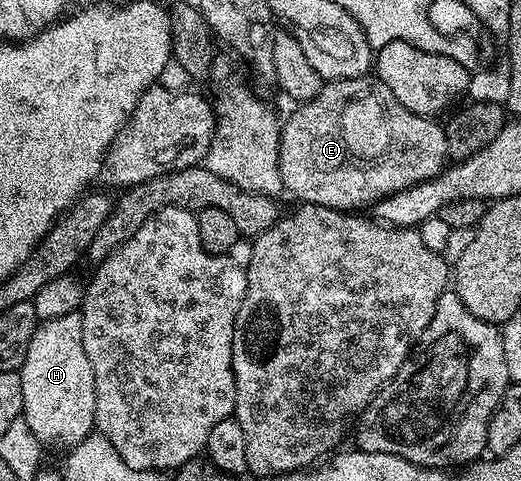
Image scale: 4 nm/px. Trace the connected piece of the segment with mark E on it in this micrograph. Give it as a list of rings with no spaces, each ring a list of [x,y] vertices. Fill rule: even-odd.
[[[367,75],[365,77],[357,77],[356,79],[327,81],[323,84],[322,90],[312,100],[301,102],[295,109],[298,110],[287,121],[285,118],[284,124],[280,129],[278,162],[280,163],[280,175],[282,176],[283,186],[287,190],[291,189],[299,197],[297,199],[299,202],[308,205],[323,205],[329,209],[341,209],[343,211],[357,210],[357,205],[370,207],[384,197],[391,197],[393,193],[404,191],[408,187],[420,184],[422,181],[432,181],[434,176],[442,172],[447,164],[448,150],[446,147],[445,128],[441,124],[437,125],[439,123],[437,120],[421,117],[404,108],[400,103],[400,99],[396,99],[396,95],[392,95],[392,91],[388,91],[388,87],[384,87],[384,83],[379,81],[377,76]]]

